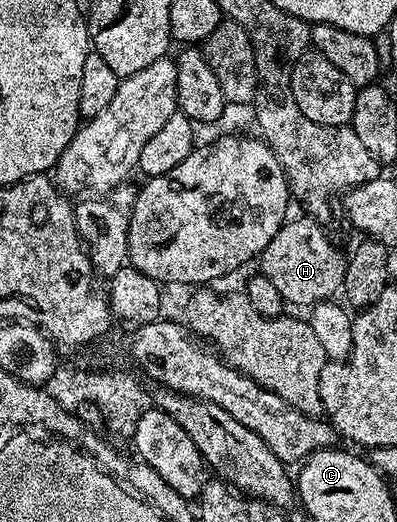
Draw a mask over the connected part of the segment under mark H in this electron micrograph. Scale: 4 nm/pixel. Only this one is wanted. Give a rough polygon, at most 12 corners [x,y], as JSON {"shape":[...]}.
{"shape":[[315,217],[285,221],[258,270],[285,303],[341,289],[342,254]]}

